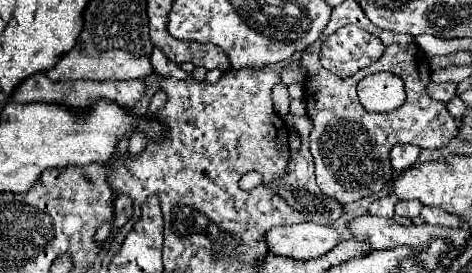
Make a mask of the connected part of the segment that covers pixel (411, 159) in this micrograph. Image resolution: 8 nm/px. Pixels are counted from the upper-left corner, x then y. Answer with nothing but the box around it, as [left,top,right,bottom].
[391,143,419,171]

